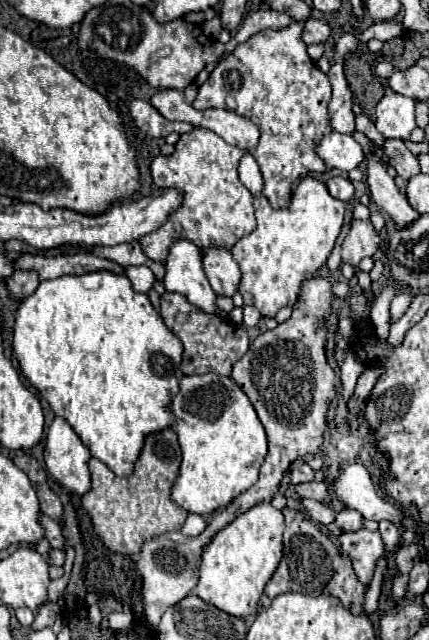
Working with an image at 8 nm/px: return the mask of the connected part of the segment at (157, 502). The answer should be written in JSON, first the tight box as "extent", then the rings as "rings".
{"extent":[82,427,188,555],"rings":[[[172,427],[150,433],[146,437],[142,453],[130,477],[114,475],[108,467],[104,467],[102,461],[94,457],[88,461],[88,467],[92,475],[92,485],[90,491],[82,495],[82,507],[92,519],[94,533],[108,549],[122,555],[134,555],[140,551],[142,541],[176,531],[186,521],[188,513],[168,497],[180,467],[180,447]]]}

